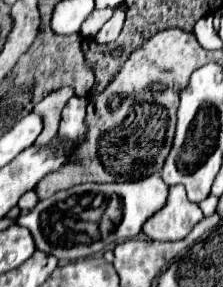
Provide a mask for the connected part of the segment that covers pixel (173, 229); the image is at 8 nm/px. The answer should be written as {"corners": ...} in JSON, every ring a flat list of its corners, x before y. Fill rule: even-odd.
{"corners":[[182,185,168,187,168,199,142,227,142,231,156,241,178,241,192,231,192,227,204,219,200,205,188,199]]}

